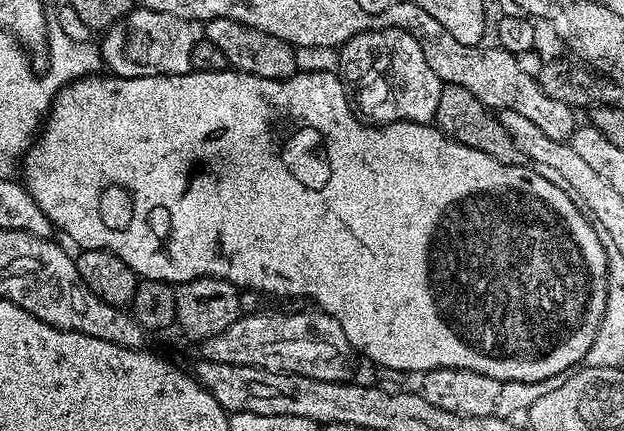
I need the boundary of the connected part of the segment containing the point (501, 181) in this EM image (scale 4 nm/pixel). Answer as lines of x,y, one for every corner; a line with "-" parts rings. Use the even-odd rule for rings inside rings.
191,70
179,76
141,76
140,78
124,78
113,74
83,76
81,80
66,85
58,93
56,102
51,104
50,111
47,112
46,119
34,143
26,149
24,153
24,164
26,160
24,183
26,188
40,206
40,210
44,210
44,214
49,218
55,229
59,233
63,232
68,239
75,240
79,249
103,248
108,250
112,254
119,256
138,277
144,280
165,280
166,283
177,286
187,284
189,280
215,276
218,280
228,281
239,290
255,288
258,292
271,292
274,296
307,296
308,299
315,300
318,303
315,305
326,315
336,322
340,322
340,330
344,330
344,338
348,338
348,342
354,347
355,353
359,357
367,356
372,363
379,364
382,368
391,368
394,372
421,374
431,372
437,368
459,368
476,374
486,374
488,378
496,378
502,381
503,385
510,386
510,384
538,384
541,380
551,379
550,381
553,381
555,378
569,373
571,369
585,361
606,309
606,287
608,286
606,245
603,237
599,236
597,227
587,219
583,209
576,203
575,197
561,183
555,182
549,175
543,174
533,167
520,164
501,164
496,162
496,158
492,158
480,150
469,148
463,144
456,144
453,140
447,138
433,123
396,122
395,124
384,124
381,127
371,126
356,115
355,109
352,107
351,97
348,95
348,89
335,73
334,77
330,72
305,72
305,70
299,70
288,80
273,80
265,74
250,72
233,72
233,70
195,72

